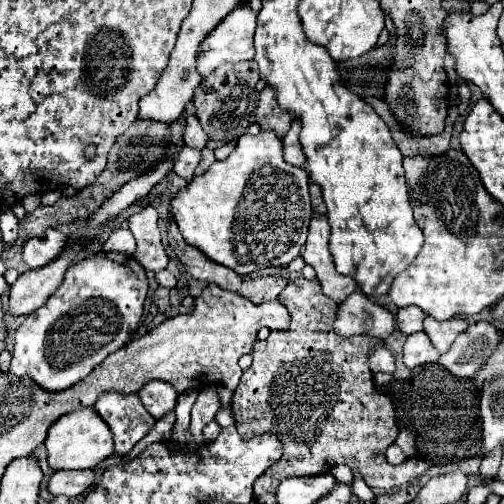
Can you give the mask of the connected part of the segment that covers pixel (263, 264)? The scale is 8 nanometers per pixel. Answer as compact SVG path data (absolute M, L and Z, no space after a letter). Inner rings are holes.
M261 130L257 136L243 134L227 160L213 162L203 176L191 180L175 194L171 200L171 214L179 226L179 232L191 246L241 276L271 266L281 268L295 260L305 244L307 226L313 214L309 176L303 168L291 166L283 160L283 142L275 132Z

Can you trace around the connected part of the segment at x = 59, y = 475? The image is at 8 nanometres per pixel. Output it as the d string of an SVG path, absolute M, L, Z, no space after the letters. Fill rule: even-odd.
M65 470L55 472L50 478L47 489L53 496L65 494L69 498L79 496L93 484L91 470Z

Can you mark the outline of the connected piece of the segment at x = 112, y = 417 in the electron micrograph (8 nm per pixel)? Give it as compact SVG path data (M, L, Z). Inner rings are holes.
M109 392L103 394L93 408L111 428L117 454L127 454L155 424L155 418L143 408L135 394L123 396Z

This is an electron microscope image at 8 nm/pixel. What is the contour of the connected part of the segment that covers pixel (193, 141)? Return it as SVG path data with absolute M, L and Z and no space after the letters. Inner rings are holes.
M191 110L191 116L187 116L187 132L185 132L183 140L191 148L203 148L207 144L207 134L203 132L203 128L199 128L195 110Z

